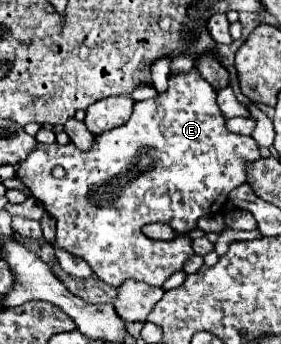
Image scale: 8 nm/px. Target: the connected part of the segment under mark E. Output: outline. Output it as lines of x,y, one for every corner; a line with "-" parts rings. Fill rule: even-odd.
193,69
171,77
165,93
135,103
131,119
99,135
91,151
79,151
73,143
39,143
37,149
19,163
17,177
31,189
31,195
43,203
45,211
55,217
57,245
85,259
101,281
119,287
123,281
135,279
161,287
165,279
181,271
183,263
193,255
187,231
195,229
199,217
215,215
225,207
227,193
245,183
245,165
259,157
259,145
253,137
239,137
225,129
225,119
217,107
217,91
207,81
199,81
197,69
-
57,165
65,169
63,179
51,175
-
153,221
171,225
179,237
173,241
153,241
145,237
141,227

